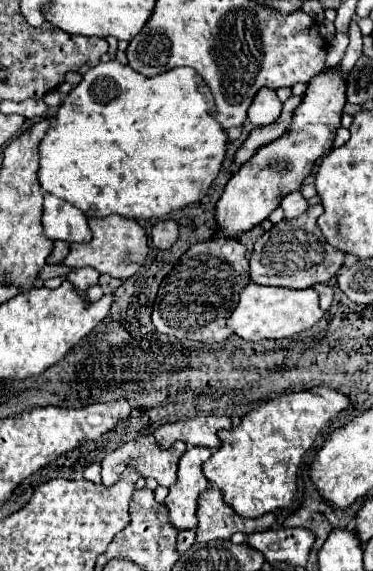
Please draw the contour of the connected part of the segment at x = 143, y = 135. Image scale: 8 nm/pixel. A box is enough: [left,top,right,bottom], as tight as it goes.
[38,61,226,219]

